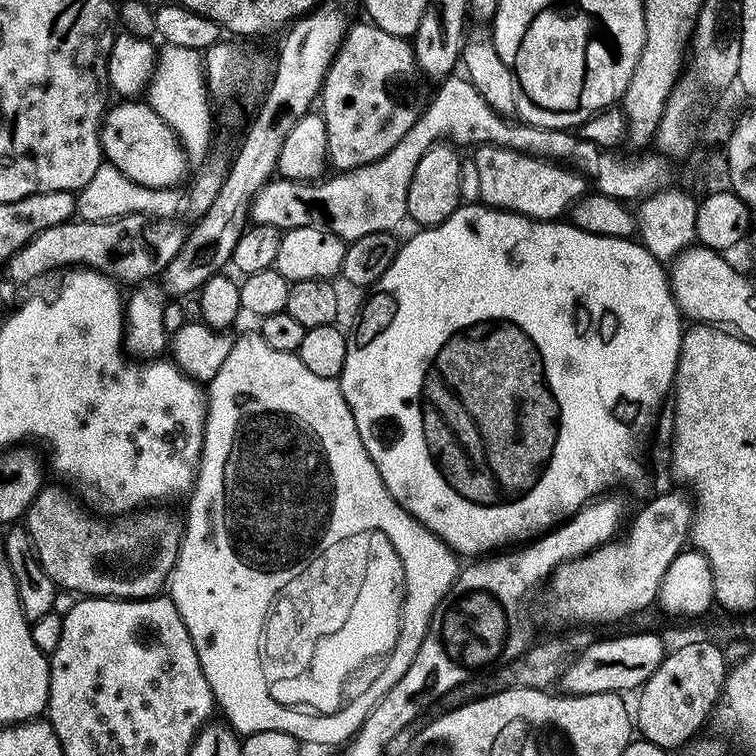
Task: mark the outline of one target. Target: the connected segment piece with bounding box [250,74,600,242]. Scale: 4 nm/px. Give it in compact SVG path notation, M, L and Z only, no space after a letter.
M452 74L439 81L440 89L428 104L425 112L417 115L412 129L405 134L402 142L382 158L349 172L337 171L319 182L285 180L273 178L264 184L253 197L250 216L257 224L269 224L281 230L314 226L325 228L345 242L351 242L368 234L396 230L408 216L407 191L416 173L422 154L433 144L451 142L453 145L472 144L483 146L493 144L524 152L528 156L540 156L544 160L555 160L588 178L598 162L598 148L584 141L575 131L562 128L539 128L525 124L516 118L500 116L464 74Z

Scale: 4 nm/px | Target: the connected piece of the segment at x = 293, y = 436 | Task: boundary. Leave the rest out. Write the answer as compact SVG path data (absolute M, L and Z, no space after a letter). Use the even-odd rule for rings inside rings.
M259 334L238 337L236 348L240 351L240 364L244 367L240 380L248 385L245 388L227 388L224 384L216 384L212 388L216 397L213 400L211 397L206 408L200 466L196 470L196 483L193 484L191 493L187 497L187 500L189 499L188 524L186 520L180 538L180 553L166 588L182 622L186 622L188 633L194 642L194 650L198 654L198 662L202 662L202 674L206 674L206 682L210 682L210 690L216 699L216 708L224 711L223 719L241 737L266 730L278 730L282 734L290 734L297 738L309 738L315 732L326 730L327 726L312 724L312 720L304 720L304 710L311 710L313 713L339 711L346 700L344 683L347 682L348 675L375 656L379 658L388 656L394 647L399 634L404 580L420 580L424 588L446 588L449 591L456 580L458 557L430 529L417 522L386 490L366 446L362 446L362 438L358 434L354 414L342 394L339 379L318 378L318 374L313 374L311 370L306 370L306 366L302 366L297 353L273 350L271 346L266 346L266 342ZM283 594L290 594L290 598L294 600L294 612L296 612L294 632L288 650L280 658L258 658L258 668L264 675L264 684L268 687L268 693L264 692L263 682L258 677L252 676L248 659L251 656L253 658L254 652L259 651L260 639L264 633L264 621L272 611L272 603L276 601L278 595Z

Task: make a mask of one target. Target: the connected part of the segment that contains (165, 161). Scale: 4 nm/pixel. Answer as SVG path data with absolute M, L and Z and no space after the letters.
M128 98L116 103L105 111L104 123L100 125L104 160L141 188L173 189L188 166L176 132L146 102Z

